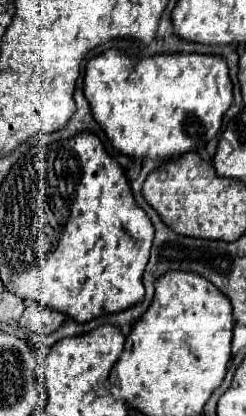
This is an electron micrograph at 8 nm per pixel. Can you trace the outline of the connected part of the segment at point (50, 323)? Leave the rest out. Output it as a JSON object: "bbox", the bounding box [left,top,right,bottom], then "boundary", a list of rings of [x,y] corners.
{"bbox":[18,302,66,336],"boundary":[[[26,302],[26,310],[24,314],[20,316],[18,324],[24,328],[24,330],[30,330],[34,334],[42,334],[42,336],[48,336],[52,332],[56,332],[62,322],[66,320],[66,316],[58,314],[58,312],[50,312],[50,308],[40,308],[38,304],[30,304]]]}

